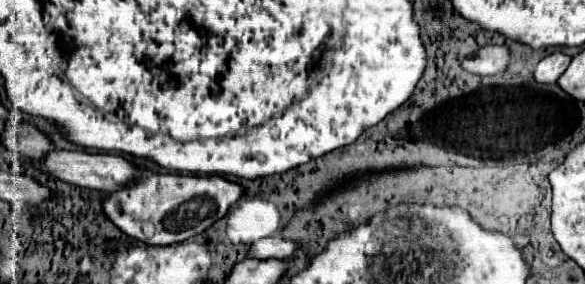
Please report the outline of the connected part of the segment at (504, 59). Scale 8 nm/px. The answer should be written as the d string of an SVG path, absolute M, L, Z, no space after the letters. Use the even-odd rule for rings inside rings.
M485 45L463 61L463 67L475 75L497 75L509 67L511 53L505 45Z

